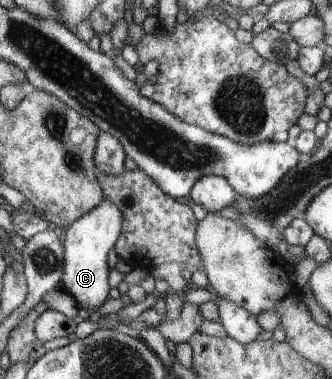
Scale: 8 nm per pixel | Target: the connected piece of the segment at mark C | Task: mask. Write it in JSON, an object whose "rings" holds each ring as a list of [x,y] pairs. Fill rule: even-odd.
{"rings":[[[106,198],[81,220],[70,225],[64,235],[64,266],[60,287],[74,297],[83,316],[95,311],[108,299],[108,251],[117,244],[124,229],[124,215],[117,203]]]}

